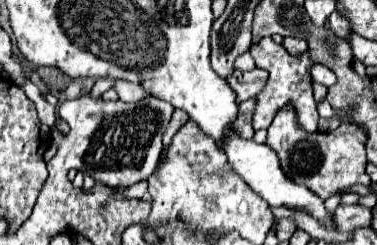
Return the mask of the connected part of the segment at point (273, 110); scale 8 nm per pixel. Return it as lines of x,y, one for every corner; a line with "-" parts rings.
264,38
260,42
256,42
250,48
252,58
256,60
258,68
268,70
268,84
264,86
264,90
256,96
258,104
256,104
256,112
254,112
254,130
260,128
268,128
274,120
274,116
286,106
292,104
298,124
302,127
304,132
314,133
318,130
319,114
316,110
316,102
312,96
312,76
310,76
310,66
314,64
310,58
310,50
292,56
286,52
286,48
282,44
274,44
272,38

